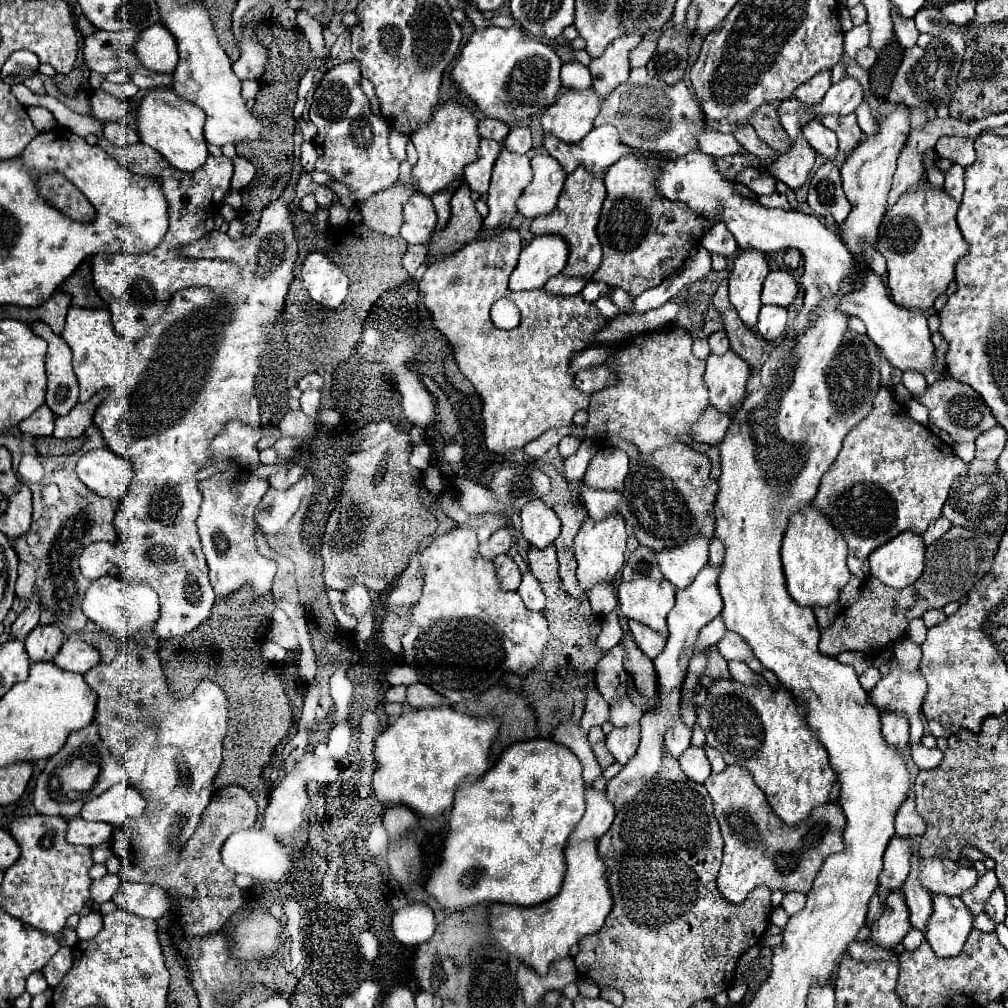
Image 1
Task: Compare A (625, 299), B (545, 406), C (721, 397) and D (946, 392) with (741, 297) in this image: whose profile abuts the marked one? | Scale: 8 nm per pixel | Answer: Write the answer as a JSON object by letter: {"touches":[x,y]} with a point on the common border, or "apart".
{"A":"apart","B":"apart","C":"apart","D":"apart"}

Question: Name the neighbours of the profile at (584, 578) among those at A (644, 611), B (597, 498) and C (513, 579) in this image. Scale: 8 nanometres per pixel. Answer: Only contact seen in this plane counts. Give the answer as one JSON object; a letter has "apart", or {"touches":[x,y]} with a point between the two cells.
{"A":{"touches":[623,564]},"B":{"touches":[603,518]},"C":"apart"}

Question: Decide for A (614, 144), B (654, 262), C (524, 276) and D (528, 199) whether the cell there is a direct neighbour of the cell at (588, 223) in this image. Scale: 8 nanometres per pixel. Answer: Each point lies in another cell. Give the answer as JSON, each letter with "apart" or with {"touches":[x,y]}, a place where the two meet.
{"A":{"touches":[586,169]},"B":{"touches":[596,227]},"C":{"touches":[564,240]},"D":{"touches":[557,200]}}

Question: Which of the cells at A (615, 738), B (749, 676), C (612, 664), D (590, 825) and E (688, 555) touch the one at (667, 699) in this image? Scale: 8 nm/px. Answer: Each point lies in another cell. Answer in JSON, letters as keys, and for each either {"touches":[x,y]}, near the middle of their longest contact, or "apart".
{"A":{"touches":[638,744]},"B":"apart","C":"apart","D":{"touches":[609,801]},"E":{"touches":[694,578]}}

